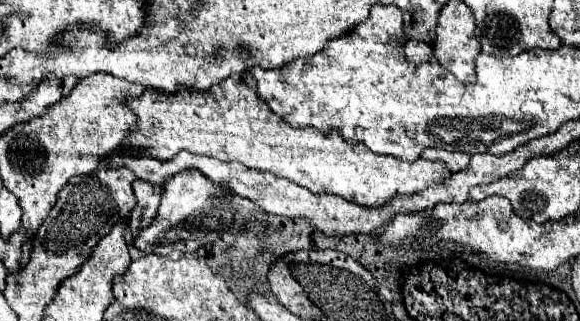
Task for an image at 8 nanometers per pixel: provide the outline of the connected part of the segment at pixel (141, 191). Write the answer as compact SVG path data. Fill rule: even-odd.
M138 178L134 180L132 186L134 186L134 194L136 194L138 204L132 210L130 226L132 226L132 232L138 234L138 230L146 228L154 220L158 206L160 206L160 192L156 192L150 182L138 180Z

